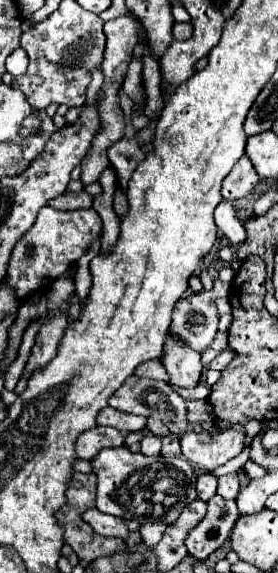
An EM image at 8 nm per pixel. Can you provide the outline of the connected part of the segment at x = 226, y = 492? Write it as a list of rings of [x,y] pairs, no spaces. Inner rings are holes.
[[[227,474],[219,478],[219,488],[217,494],[225,500],[233,500],[239,494],[239,476],[237,474]]]

